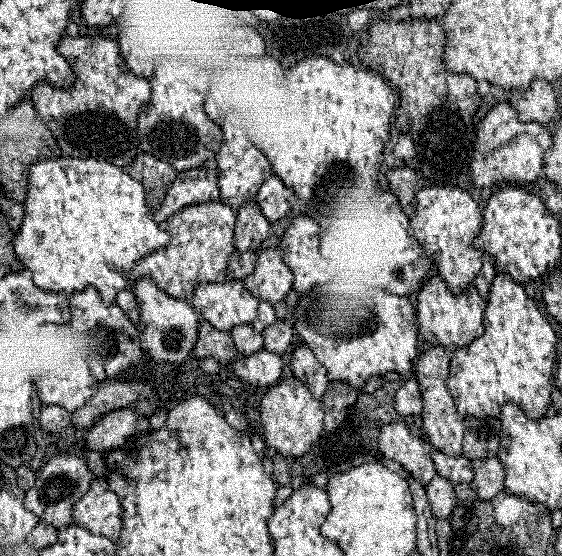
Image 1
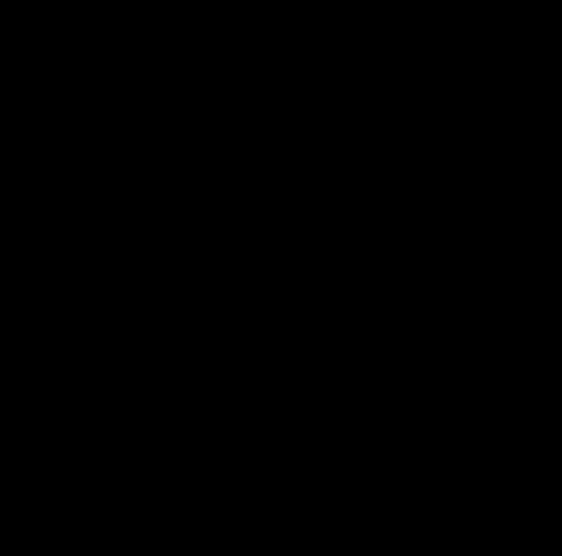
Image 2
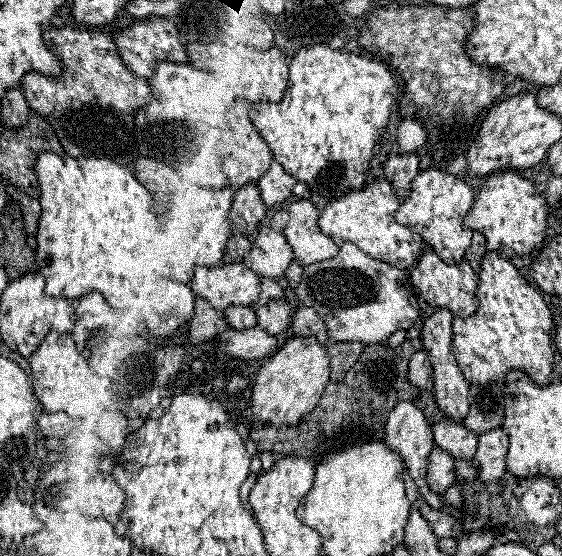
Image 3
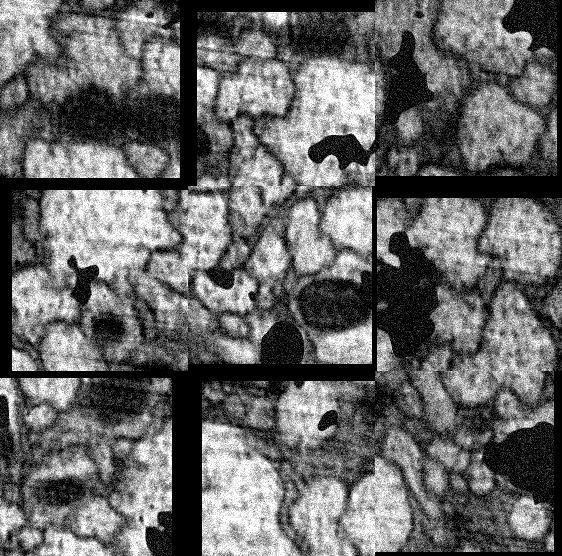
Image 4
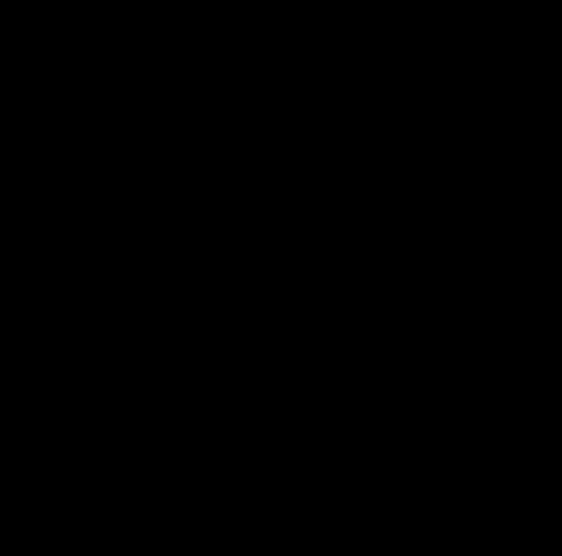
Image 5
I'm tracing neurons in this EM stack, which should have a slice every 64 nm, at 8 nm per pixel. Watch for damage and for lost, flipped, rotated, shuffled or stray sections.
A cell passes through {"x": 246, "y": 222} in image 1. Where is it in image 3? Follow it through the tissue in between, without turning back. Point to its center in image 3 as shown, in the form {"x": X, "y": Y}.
{"x": 248, "y": 209}

